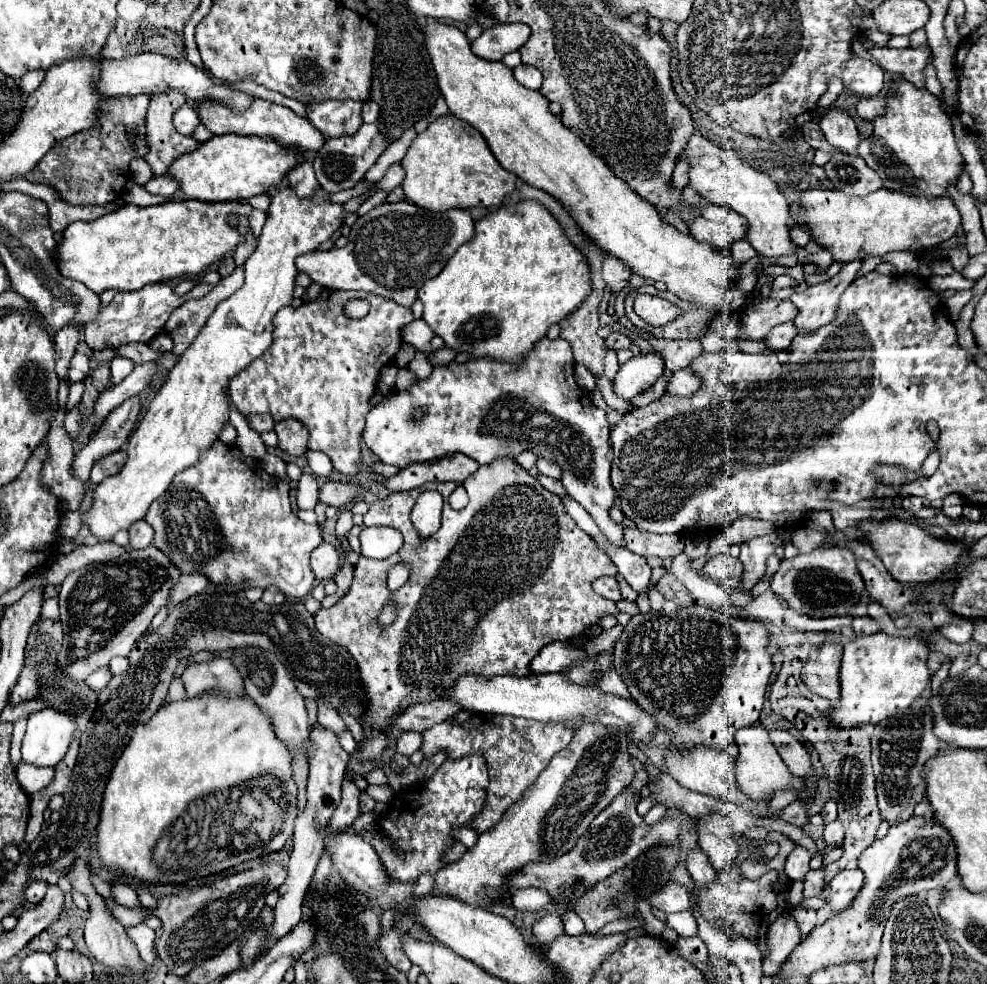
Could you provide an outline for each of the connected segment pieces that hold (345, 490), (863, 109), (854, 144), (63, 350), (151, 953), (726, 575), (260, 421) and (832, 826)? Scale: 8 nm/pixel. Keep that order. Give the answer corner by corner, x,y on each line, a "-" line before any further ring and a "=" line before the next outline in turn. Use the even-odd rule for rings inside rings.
330,481
318,491
318,499
326,505
346,507
360,495
360,485
350,481
=
882,97
880,99
860,99
856,109
858,109
858,115
862,119
874,119
878,113
882,113
884,99
=
828,111
828,115
820,119
820,129
826,135
830,145
834,145
850,155
856,155
860,135
858,135
858,129
848,113
=
64,325
54,335
56,345
56,373
60,379
68,379
68,367
70,359
76,353
76,347
80,343
80,327
78,325
=
136,925
136,927
128,927
126,933
138,945
140,957
146,961
146,965
152,965
156,959
156,943
154,943
156,933
154,933
154,929
150,929
146,925
=
722,553
722,555
712,557
704,565
702,573
712,577
712,579
716,579
716,581
720,581
726,587
740,587
740,583
742,583
742,569
744,567
742,567
740,559
732,557
730,553
=
266,413
266,415
250,415
248,421
250,421
250,425
252,425
258,433
264,433
264,431
274,429
274,419
272,419
268,413
=
838,820
828,823
826,829
824,829
824,841
826,841
826,845
828,845
828,847
834,847
836,843
842,843
842,839
844,839
842,823

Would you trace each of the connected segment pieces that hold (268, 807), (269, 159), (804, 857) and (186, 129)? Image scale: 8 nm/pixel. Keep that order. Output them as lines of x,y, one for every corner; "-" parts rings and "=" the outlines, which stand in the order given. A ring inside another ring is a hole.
194,697
162,705
146,723
140,723
134,729
132,741
126,745
124,753
120,755
120,761
114,765
114,771
104,789
100,821
96,827
96,851
102,865
106,865
112,871
118,871
120,875
128,875
142,883
182,885
192,879
204,879
222,873
224,869
236,867
244,861
284,849
286,841
292,835
294,819
296,819
296,783
292,777
292,753
282,745
282,741
274,737
274,729
268,717
250,699
226,701
224,697
-
258,777
260,791
254,787
254,783
258,783
=
214,135
206,143
200,143
194,151
178,157
170,165
168,175
180,183
184,199
196,199
206,203
242,201
280,183
282,177
294,165
298,165
300,157
300,153
294,153
292,149
278,149
274,141
262,141
260,137
=
796,845
794,847
794,851
788,855
788,859
786,859
786,875
792,879
792,881
798,881
798,879
802,879
808,871
810,871
810,867
808,867
808,863
810,863
810,853
802,847
802,845
=
186,103
174,113
174,127
182,135
190,135
198,123
200,123
198,113
190,105
186,105

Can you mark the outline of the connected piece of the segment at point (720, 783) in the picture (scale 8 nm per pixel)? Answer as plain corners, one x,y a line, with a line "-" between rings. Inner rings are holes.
666,747
666,759
664,759
668,773
686,789
696,791
696,793
704,793
704,795
712,795
712,797
720,797
724,801
730,803
738,803
742,807
746,807
748,811
752,811
758,817
766,817
768,809
766,805
754,805
752,801
746,801
746,797
742,797
742,793
738,793
738,785
736,785
736,765
732,757
726,757
726,753
722,753
720,749
706,749
706,747
698,747
698,749
690,749
690,751
682,751
678,747

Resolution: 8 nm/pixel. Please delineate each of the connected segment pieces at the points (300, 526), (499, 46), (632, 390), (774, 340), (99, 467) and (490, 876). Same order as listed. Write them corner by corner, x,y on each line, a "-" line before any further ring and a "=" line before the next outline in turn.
216,441
198,461
198,465
178,473
170,489
158,497
148,513
146,523
154,529
152,545
158,547
182,573
200,573
212,585
230,587
278,587
288,599
306,599
316,579
310,569
310,553
322,545
320,525
308,525
292,513
290,477
270,475
254,457
246,457
236,445
=
496,23
472,41
472,51
486,61
502,61
506,53
518,51
528,37
530,29
522,23
=
658,353
648,355
634,355
630,361
620,365
612,389
622,399
632,399
644,391
648,391
654,381
662,375
664,361
=
790,321
790,323
782,323
782,325
778,325
778,327
774,327
768,335
766,335
766,341
768,341
768,345
772,347
772,349
786,349
786,347
790,347
790,343
792,343
792,339
796,337
796,325
=
116,451
116,453
110,453
108,457
102,457
100,461
94,463
92,473
90,473
90,481
98,485
102,479
106,479
110,475
116,475
122,469
122,465
126,463
126,459
128,457
126,457
124,451
=
584,721
582,727
574,733
570,745
556,753
550,765
538,775
538,781
522,795
518,803
514,803
514,807
508,809
506,817
502,817
502,821
494,829
478,835
476,845
468,849
460,861
448,863
436,873
436,885
432,893
456,897
474,907
488,907
502,897
506,887
504,877
510,875
510,871
520,869
530,861
552,861
558,855
566,855
570,849
574,849
580,835
590,827
596,815
604,811
618,797
618,793
628,787
632,775
634,769
630,763
626,735
620,729
602,725
598,721

